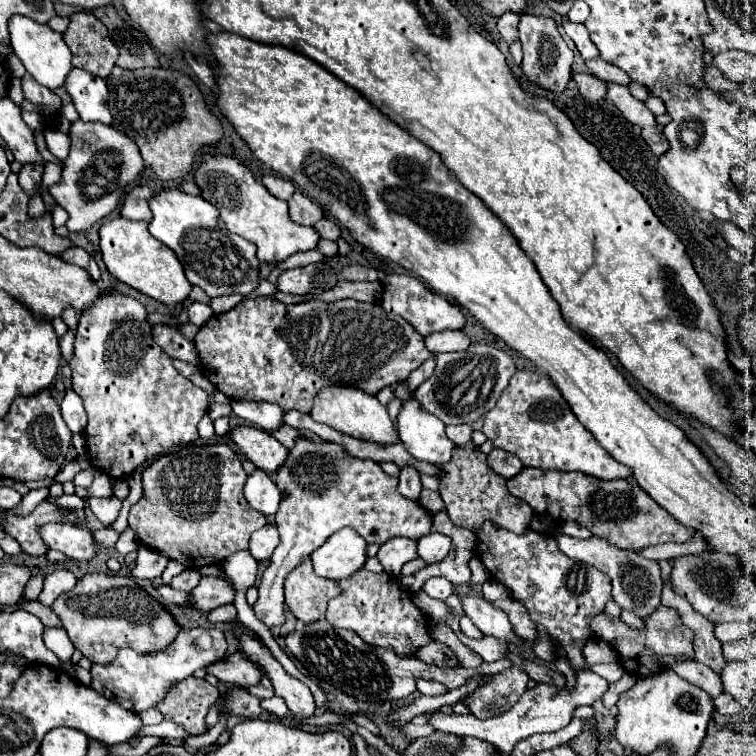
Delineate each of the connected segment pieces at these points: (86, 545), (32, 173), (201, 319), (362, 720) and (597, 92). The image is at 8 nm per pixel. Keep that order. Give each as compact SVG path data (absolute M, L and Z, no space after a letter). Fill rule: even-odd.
M47 524L41 528L41 536L51 550L59 550L73 560L89 562L97 556L97 544L93 540L93 532L87 526Z
M33 164L25 166L19 172L19 184L29 198L33 198L37 192L41 194L41 176L43 176L43 166L33 166Z
M193 302L189 306L189 322L201 326L205 324L205 320L209 320L209 316L213 316L213 310L209 304L203 304L203 302Z
M346 713L345 715L351 716L352 720L359 726L363 726L372 732L375 736L380 736L380 731L378 727L366 716L363 714L353 714Z
M573 74L573 80L577 84L577 90L585 100L603 100L605 98L605 84L591 74Z

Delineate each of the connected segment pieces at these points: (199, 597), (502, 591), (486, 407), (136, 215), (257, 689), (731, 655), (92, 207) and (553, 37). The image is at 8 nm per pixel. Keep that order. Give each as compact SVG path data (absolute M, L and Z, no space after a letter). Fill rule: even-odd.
M201 578L201 582L189 592L189 602L183 608L193 608L199 612L211 612L223 604L233 602L233 586L223 578Z
M487 580L481 586L481 590L485 592L485 596L489 596L489 600L497 600L501 596L509 596L509 592L507 592L507 588L503 584L497 584L497 582L491 582L491 580Z
M471 344L463 352L439 354L433 376L415 390L415 398L423 410L435 414L445 424L473 424L495 406L513 374L515 364L503 350L489 344Z
M137 186L131 192L125 194L123 206L121 206L121 216L129 220L151 220L151 212L147 206L147 198L153 196L153 190L147 186Z
M261 680L257 686L249 686L245 688L249 694L253 694L255 698L271 698L273 696L273 686L269 684L269 680Z
M743 640L731 642L731 644L725 644L725 646L723 646L723 658L725 658L727 662L731 662L731 660L743 660L747 654L749 654L749 652L745 650Z
M77 120L71 124L71 152L65 160L63 168L63 180L49 188L49 194L55 198L59 206L63 206L69 212L67 230L69 232L81 232L91 228L97 220L109 216L115 206L119 204L119 198L123 196L123 188L137 178L137 174L143 170L143 160L139 154L137 144L133 144L131 138L117 132L111 126L105 126L101 122L83 122ZM95 186L95 194L91 194Z
M523 14L519 22L519 38L523 44L523 62L521 70L529 82L535 86L549 90L549 92L563 92L571 80L571 62L573 52L567 48L565 40L561 38L555 20L545 16L529 16Z

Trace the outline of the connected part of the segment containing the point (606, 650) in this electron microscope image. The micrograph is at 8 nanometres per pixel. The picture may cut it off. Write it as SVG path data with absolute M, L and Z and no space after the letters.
M589 640L583 648L583 656L589 666L599 662L619 662L617 652L611 648L611 644L605 644L605 640Z

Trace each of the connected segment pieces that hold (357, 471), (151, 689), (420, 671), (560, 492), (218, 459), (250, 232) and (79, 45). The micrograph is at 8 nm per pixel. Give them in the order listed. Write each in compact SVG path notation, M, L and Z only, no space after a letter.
M297 440L285 466L279 468L275 484L281 492L281 504L275 514L275 524L281 536L281 544L271 556L271 564L265 570L259 584L259 600L253 610L255 616L267 626L275 628L285 622L285 598L283 582L291 570L327 538L349 526L355 528L367 544L383 544L389 538L421 538L431 532L431 514L421 504L405 500L397 492L397 478L387 476L373 460L359 460L349 456L339 444Z
M219 628L181 630L171 642L171 646L167 646L165 650L141 656L131 648L121 648L115 660L109 662L107 666L93 664L91 688L109 696L109 700L121 704L123 708L129 708L133 712L145 712L149 708L155 708L177 682L185 680L199 668L215 664L225 654L227 654L227 640L223 630Z
M317 620L313 624L303 624L295 628L287 638L285 644L289 652L309 670L311 676L317 676L319 680L335 686L337 690L345 692L347 696L353 696L355 700L365 702L385 702L385 700L401 700L407 698L411 692L415 692L415 680L417 678L431 678L439 680L447 686L447 690L457 688L467 682L469 676L477 674L497 674L512 666L511 661L503 658L494 663L481 664L477 668L437 668L429 666L417 658L405 658L399 656L391 648L381 648L363 642L357 632L335 628L327 624L325 620Z
M523 468L515 478L507 480L513 496L525 500L535 514L553 516L557 522L573 520L589 528L595 536L623 550L639 550L663 542L687 542L695 536L693 528L679 524L667 514L637 482L633 480L593 480L579 472L541 472L539 468Z
M229 444L181 448L145 468L145 492L129 512L129 526L143 544L187 568L223 562L233 552L247 550L249 536L267 524L265 516L249 508L243 496L245 480L239 454Z
M205 154L203 164L195 172L195 182L201 188L201 196L221 212L221 220L227 230L257 246L257 258L261 262L277 264L287 260L291 254L317 248L319 232L315 228L295 224L287 214L287 202L277 200L265 186L255 182L249 168L245 168L237 158Z
M75 12L69 16L69 28L63 32L63 40L73 52L73 66L93 76L109 78L119 58L117 46L111 42L105 24L87 12Z

